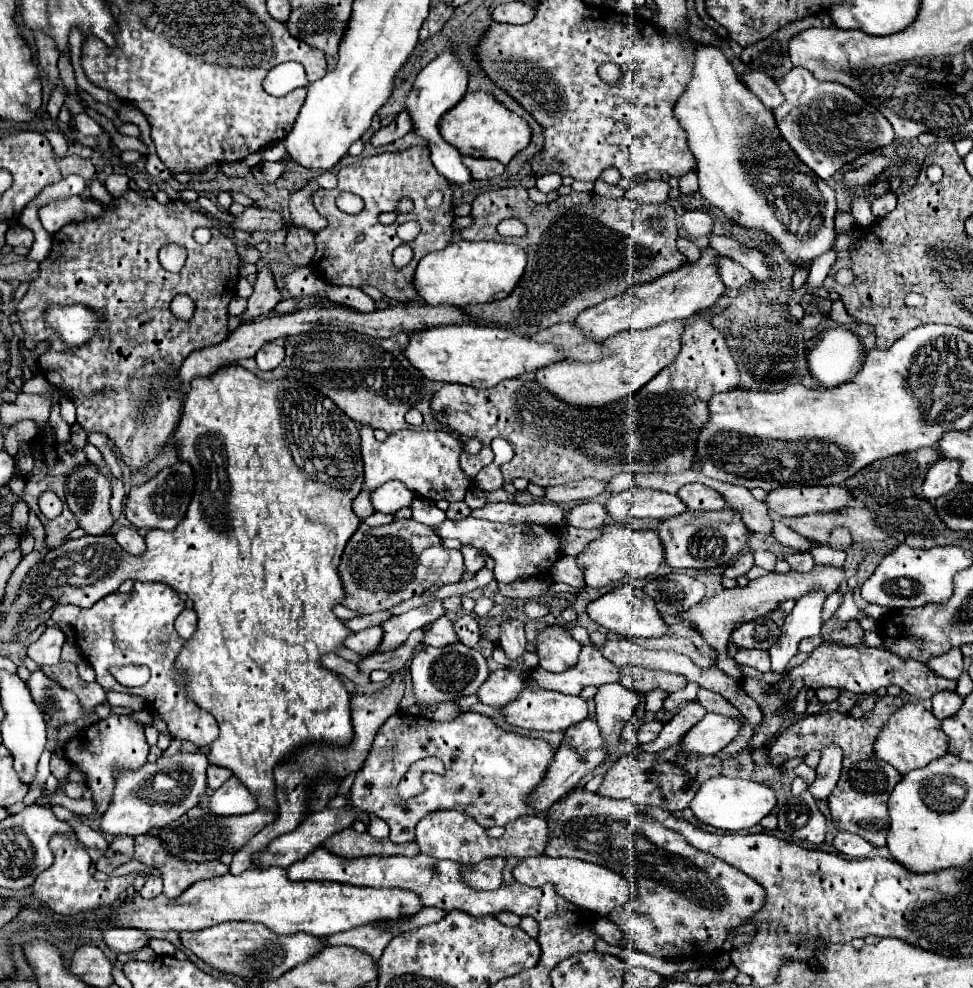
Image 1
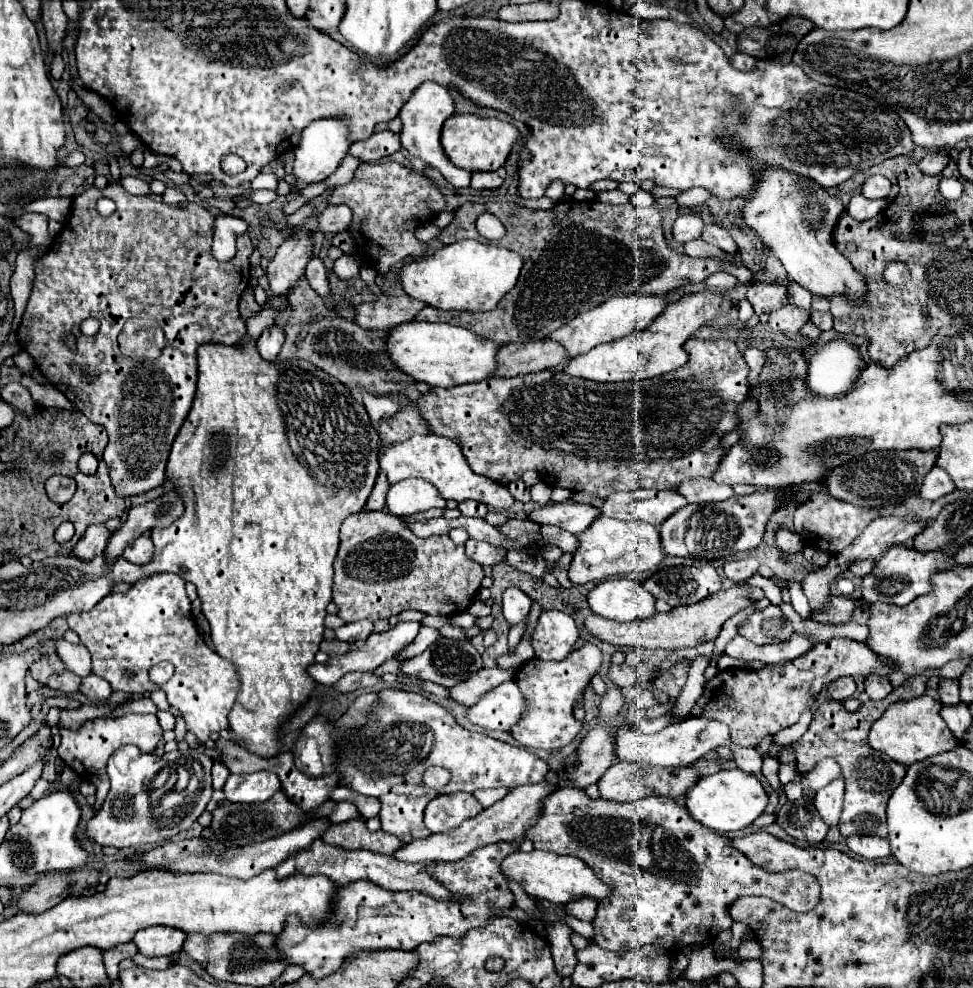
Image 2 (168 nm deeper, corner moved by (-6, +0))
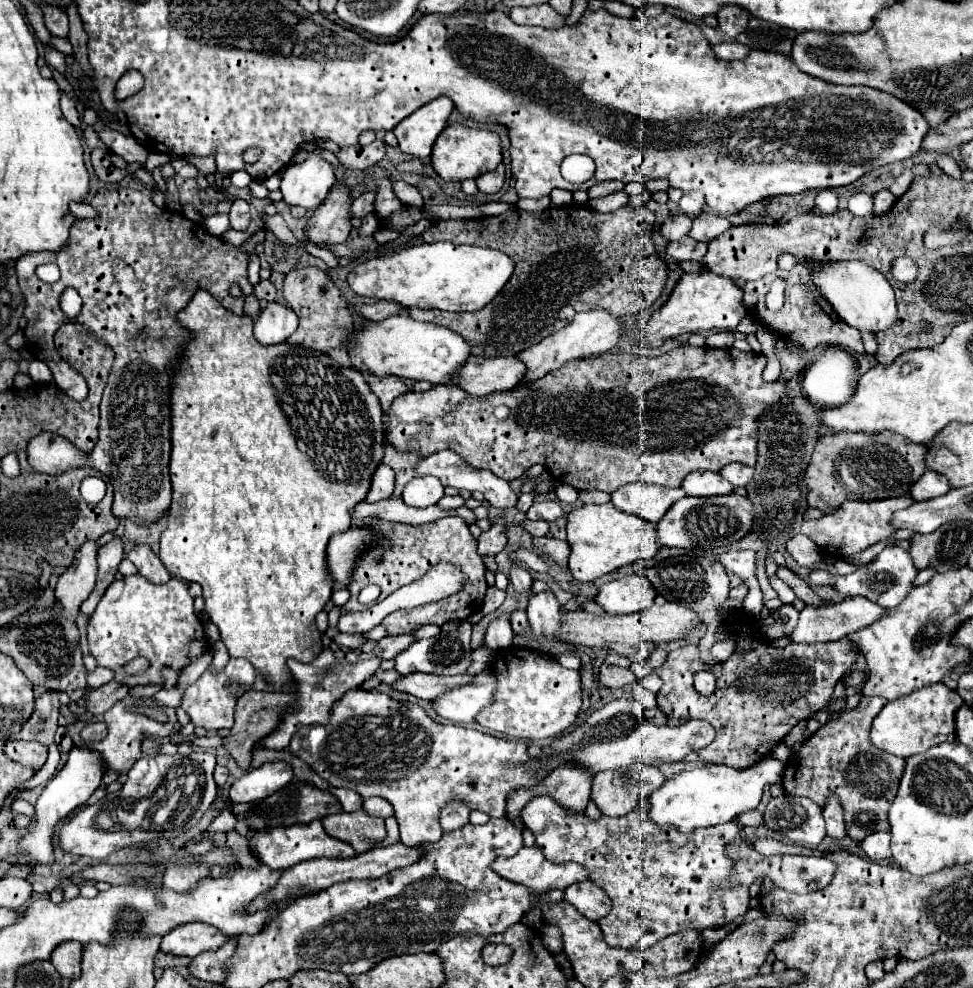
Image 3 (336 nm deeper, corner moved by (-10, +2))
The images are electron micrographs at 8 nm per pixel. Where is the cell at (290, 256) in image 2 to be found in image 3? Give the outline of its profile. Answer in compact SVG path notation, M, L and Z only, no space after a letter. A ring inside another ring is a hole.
M336 184L328 198L308 218L306 238L314 244L340 244L350 234L352 196L346 184Z

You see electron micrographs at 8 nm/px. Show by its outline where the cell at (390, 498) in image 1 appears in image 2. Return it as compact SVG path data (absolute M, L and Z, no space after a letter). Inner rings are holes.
M402 480L390 486L386 508L390 514L402 518L430 508L446 508L446 500L426 480Z

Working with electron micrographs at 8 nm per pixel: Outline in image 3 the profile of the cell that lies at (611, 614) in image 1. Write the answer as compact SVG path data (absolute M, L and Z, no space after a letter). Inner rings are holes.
M628 574L600 586L594 600L608 614L636 614L650 608L654 598L654 586L644 576Z

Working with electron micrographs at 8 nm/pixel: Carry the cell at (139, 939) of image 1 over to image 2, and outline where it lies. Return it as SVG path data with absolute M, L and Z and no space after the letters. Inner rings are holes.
M150 926L134 934L134 944L144 956L170 956L182 950L186 934L166 926Z

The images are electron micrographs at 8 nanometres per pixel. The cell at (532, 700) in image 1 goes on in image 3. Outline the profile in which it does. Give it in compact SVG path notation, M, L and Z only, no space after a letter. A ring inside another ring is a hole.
M482 672L472 678L470 684L452 688L438 698L430 700L438 716L458 722L472 724L474 716L492 700L494 694L494 676L490 672Z

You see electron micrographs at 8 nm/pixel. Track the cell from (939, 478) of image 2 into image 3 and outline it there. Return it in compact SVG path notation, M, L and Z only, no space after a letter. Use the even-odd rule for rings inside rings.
M926 470L920 476L920 480L912 484L910 496L914 500L932 500L932 498L946 494L948 490L950 490L950 486L946 486L946 478L938 476L938 472L934 472L934 470Z

